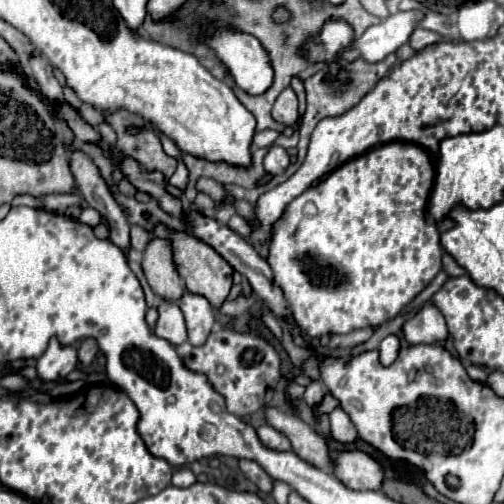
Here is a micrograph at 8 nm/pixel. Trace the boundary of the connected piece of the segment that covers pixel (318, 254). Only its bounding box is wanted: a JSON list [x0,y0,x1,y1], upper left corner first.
[267,141,443,339]

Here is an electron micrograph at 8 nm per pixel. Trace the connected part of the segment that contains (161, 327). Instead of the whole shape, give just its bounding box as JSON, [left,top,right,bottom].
[155,299,187,345]

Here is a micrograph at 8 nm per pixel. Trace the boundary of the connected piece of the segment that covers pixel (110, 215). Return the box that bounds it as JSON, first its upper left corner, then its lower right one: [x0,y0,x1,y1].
[69,151,129,253]

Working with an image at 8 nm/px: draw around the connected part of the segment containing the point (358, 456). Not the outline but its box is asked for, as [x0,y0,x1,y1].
[331,449,385,491]

